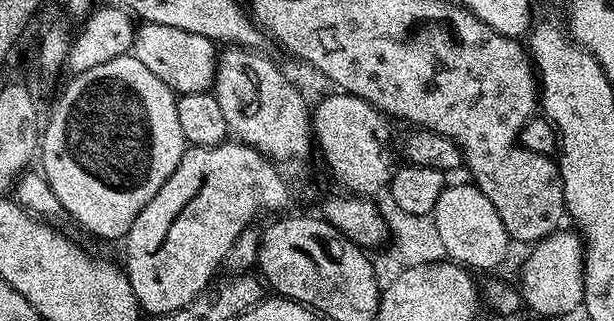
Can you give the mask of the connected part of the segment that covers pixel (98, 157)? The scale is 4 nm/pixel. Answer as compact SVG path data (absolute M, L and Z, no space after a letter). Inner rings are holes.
M131 53L123 54L122 57L114 60L106 60L106 64L98 64L98 68L90 68L86 72L75 75L71 80L73 82L61 92L60 99L57 100L56 107L53 108L52 115L48 118L48 123L43 123L38 162L39 165L44 165L42 167L44 179L50 184L54 196L62 204L67 217L70 216L78 225L85 226L96 238L120 240L127 235L134 220L138 220L142 208L146 208L146 204L150 204L150 200L154 200L158 188L162 188L162 184L166 184L166 180L170 180L170 172L174 172L174 168L178 168L184 155L186 143L182 136L182 124L178 124L177 95L169 86L162 84L162 80L158 80L158 76L154 76L154 72L150 72L150 68L146 68L146 64L142 64L142 60L132 57Z

